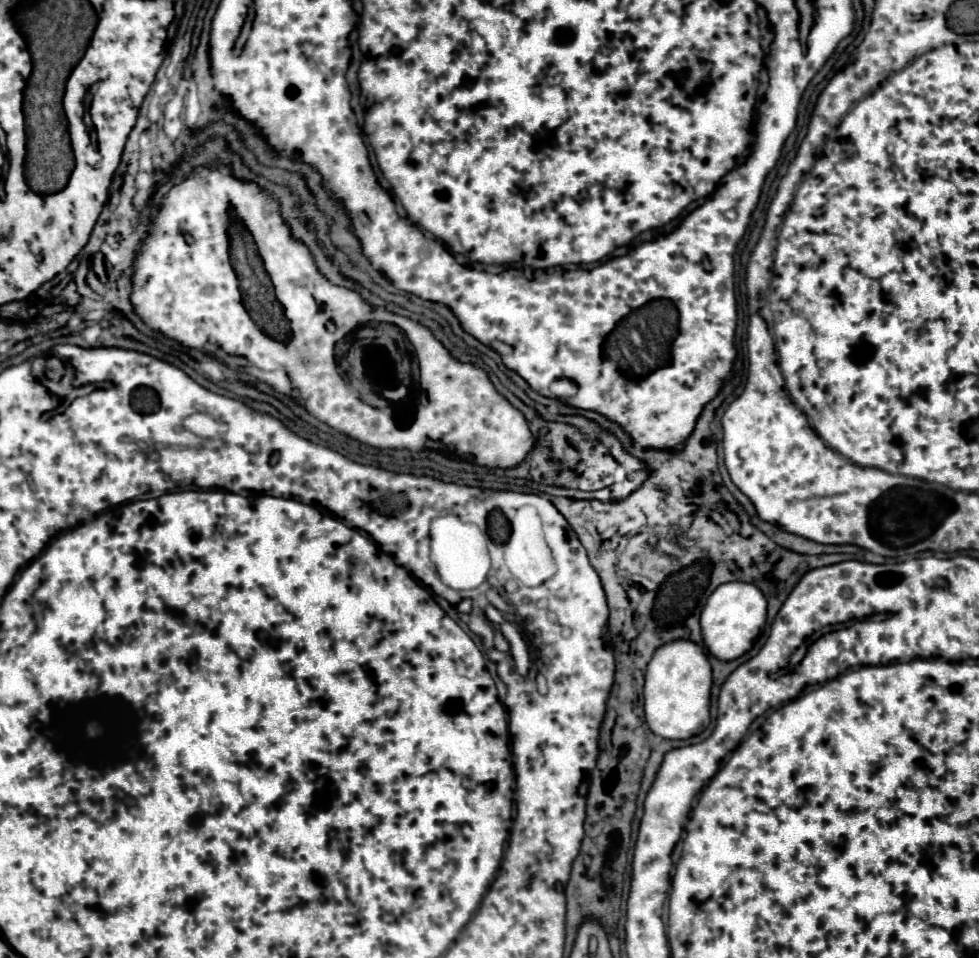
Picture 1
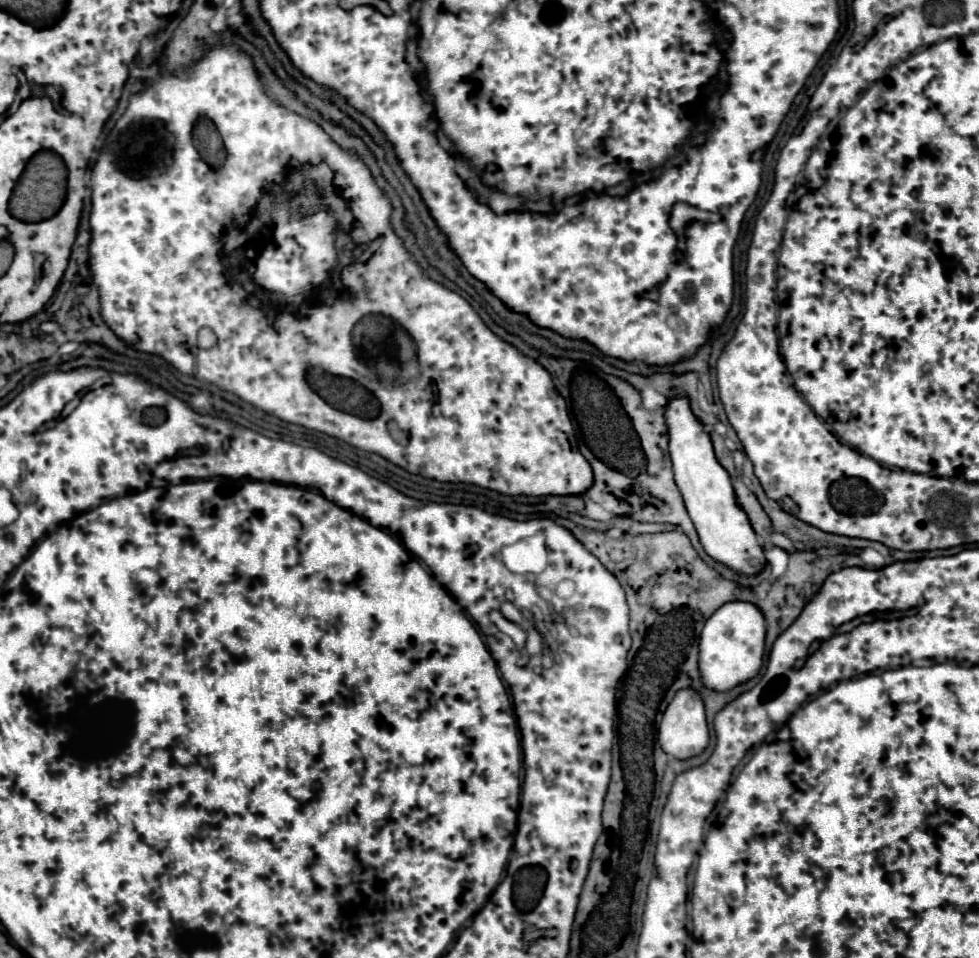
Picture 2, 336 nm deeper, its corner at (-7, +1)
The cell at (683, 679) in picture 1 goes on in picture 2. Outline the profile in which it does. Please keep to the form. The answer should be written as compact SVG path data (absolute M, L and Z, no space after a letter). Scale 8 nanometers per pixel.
M681 689L675 695L659 725L659 745L661 749L665 749L667 755L675 759L691 759L705 751L705 747L709 745L709 729L705 721L705 707L699 693L695 693L693 689Z

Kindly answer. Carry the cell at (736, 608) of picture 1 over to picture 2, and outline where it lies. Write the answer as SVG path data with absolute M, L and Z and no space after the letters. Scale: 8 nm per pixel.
M733 601L717 609L705 623L699 639L699 673L705 687L713 691L731 691L733 687L753 679L765 653L765 619L753 603Z

